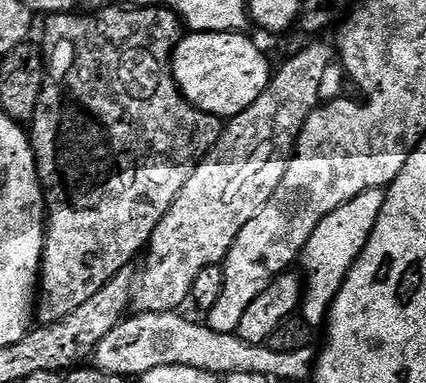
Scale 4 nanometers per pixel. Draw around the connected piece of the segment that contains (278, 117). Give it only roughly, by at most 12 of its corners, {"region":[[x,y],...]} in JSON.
{"region":[[334,48],[227,121],[148,242],[134,308],[175,312],[278,190]]}

